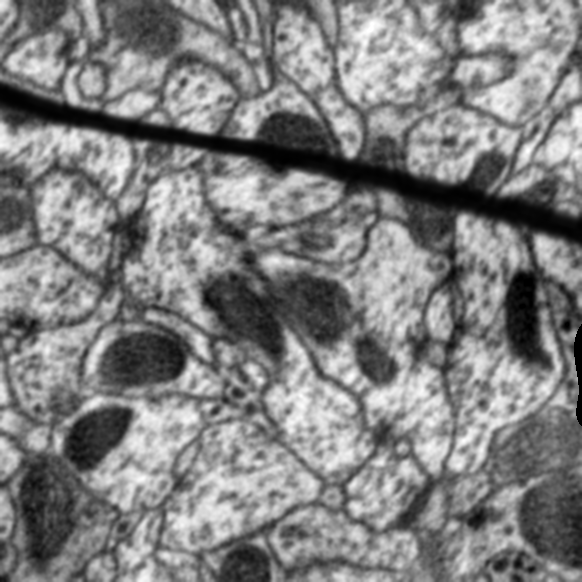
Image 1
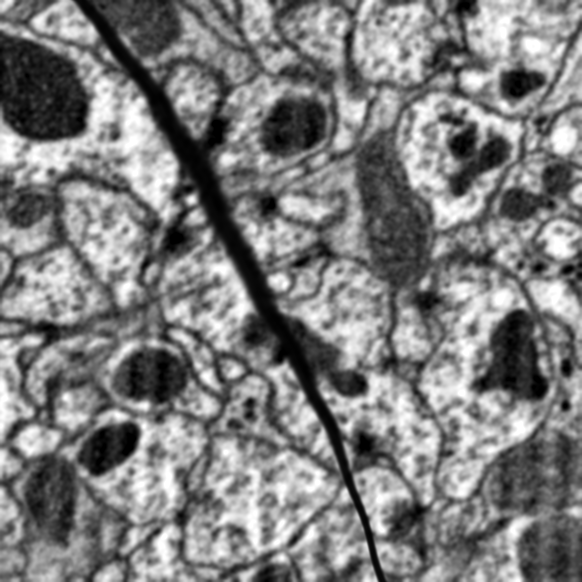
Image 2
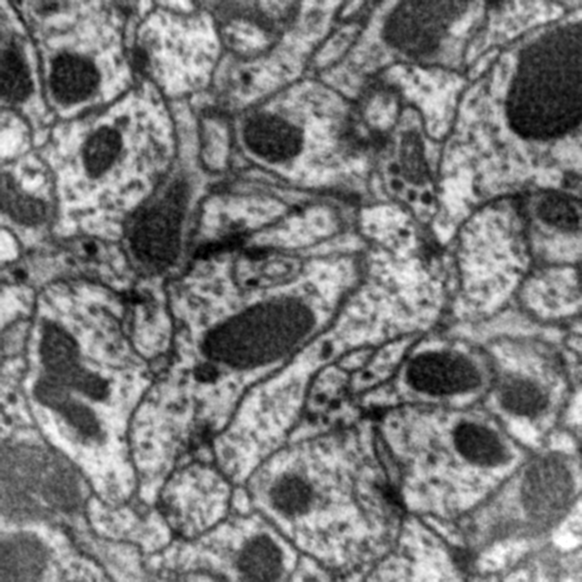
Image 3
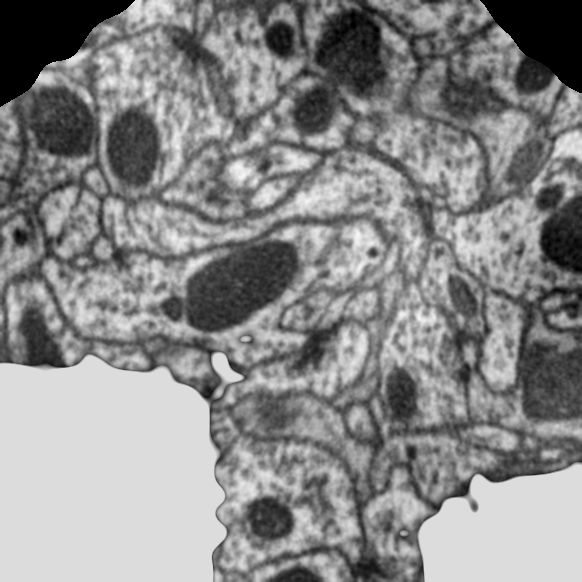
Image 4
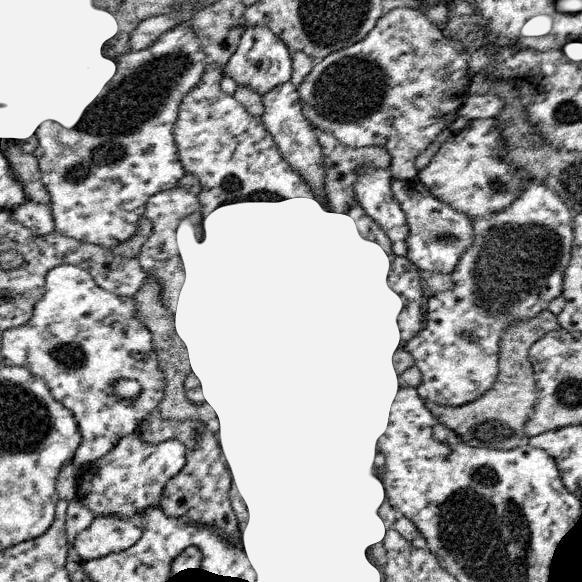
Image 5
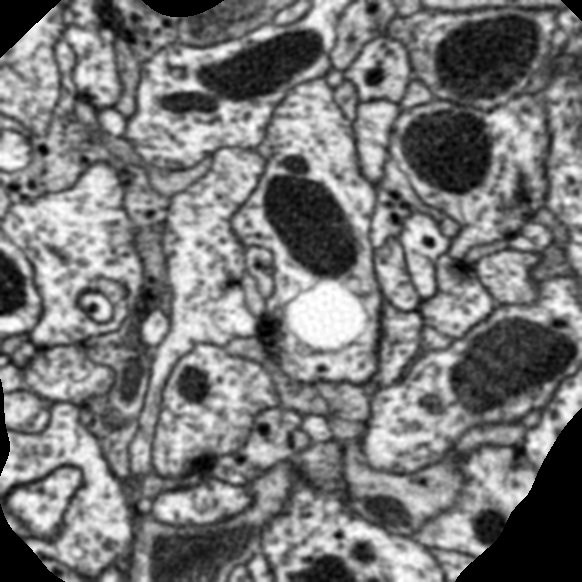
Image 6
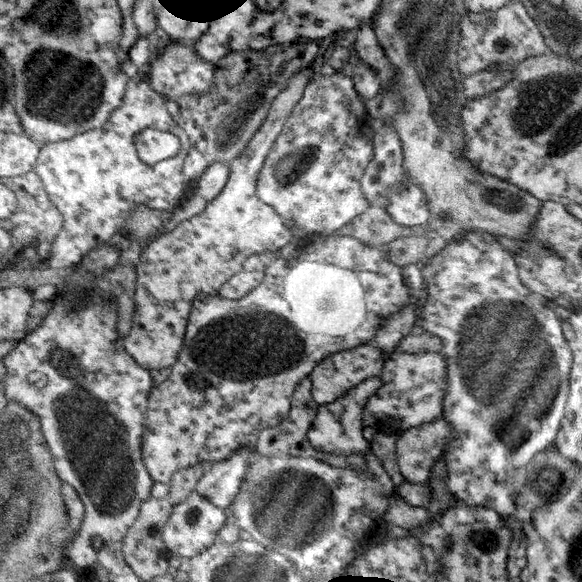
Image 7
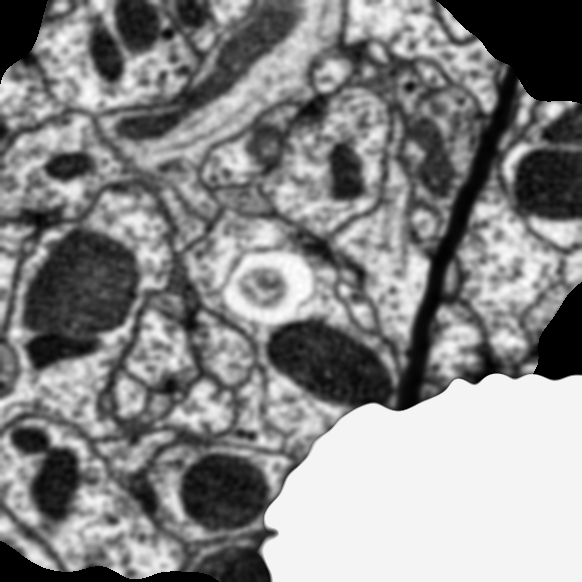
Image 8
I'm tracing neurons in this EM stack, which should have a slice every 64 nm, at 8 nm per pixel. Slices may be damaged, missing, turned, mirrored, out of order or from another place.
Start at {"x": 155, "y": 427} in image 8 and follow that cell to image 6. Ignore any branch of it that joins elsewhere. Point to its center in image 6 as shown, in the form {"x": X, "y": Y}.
{"x": 423, "y": 240}

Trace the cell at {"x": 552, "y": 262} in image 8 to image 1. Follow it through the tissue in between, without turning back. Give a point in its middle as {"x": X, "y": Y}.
{"x": 455, "y": 167}

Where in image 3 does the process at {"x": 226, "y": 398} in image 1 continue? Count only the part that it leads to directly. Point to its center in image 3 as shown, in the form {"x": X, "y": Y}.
{"x": 327, "y": 407}

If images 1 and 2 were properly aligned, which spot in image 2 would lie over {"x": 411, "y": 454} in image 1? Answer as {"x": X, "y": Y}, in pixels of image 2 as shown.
{"x": 395, "y": 463}

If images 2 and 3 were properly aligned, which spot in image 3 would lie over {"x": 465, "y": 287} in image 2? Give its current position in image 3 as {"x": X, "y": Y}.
{"x": 93, "y": 288}

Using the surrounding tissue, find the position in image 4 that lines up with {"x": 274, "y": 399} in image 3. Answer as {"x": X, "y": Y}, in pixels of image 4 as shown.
{"x": 184, "y": 235}

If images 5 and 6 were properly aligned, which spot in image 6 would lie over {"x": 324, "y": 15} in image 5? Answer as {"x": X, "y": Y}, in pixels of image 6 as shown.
{"x": 470, "y": 63}

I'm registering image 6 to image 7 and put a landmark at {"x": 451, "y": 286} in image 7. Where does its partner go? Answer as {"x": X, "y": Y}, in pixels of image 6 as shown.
{"x": 412, "y": 396}

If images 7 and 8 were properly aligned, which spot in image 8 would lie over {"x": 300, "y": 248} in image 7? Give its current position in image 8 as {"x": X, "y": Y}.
{"x": 309, "y": 243}

